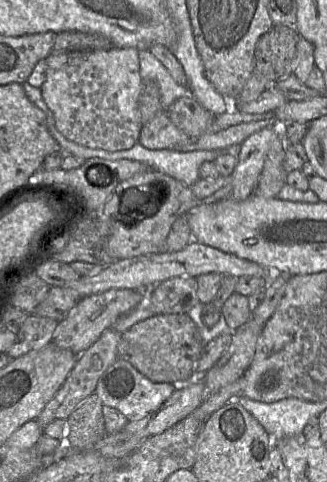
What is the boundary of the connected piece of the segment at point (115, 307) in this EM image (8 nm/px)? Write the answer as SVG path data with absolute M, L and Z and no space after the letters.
M111 289L81 298L68 315L59 322L53 333L52 342L60 348L71 350L76 355L87 350L100 338L105 330L113 328L120 318L119 297L116 297L116 290Z

